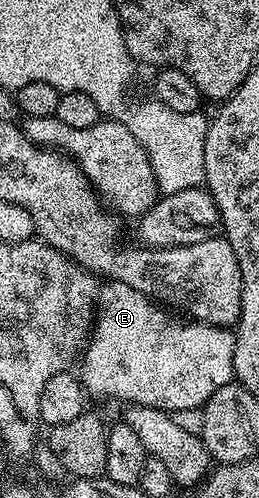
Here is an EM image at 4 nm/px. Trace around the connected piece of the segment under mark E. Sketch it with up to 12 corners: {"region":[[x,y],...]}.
{"region":[[103,282],[87,396],[171,413],[234,379],[235,332]]}

